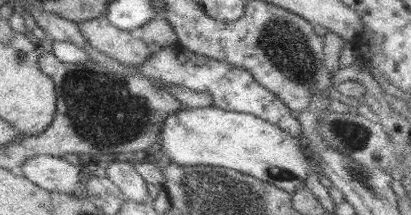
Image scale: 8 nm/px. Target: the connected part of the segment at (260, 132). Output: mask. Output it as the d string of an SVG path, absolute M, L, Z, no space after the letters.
M213 105L190 109L183 107L171 113L163 123L160 144L164 159L175 164L229 168L273 184L288 193L304 186L305 179L315 170L314 162L305 158L299 139L293 138L277 124Z

